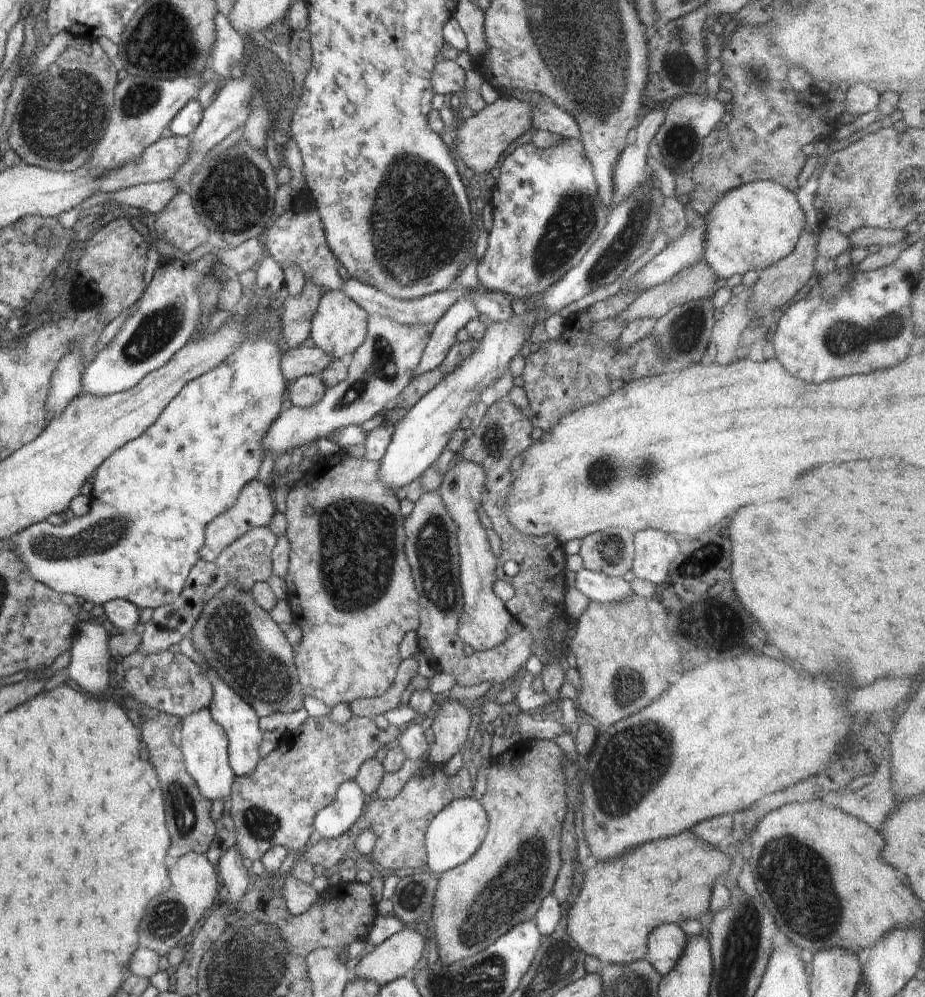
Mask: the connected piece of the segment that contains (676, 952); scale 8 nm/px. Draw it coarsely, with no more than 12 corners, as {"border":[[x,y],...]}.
{"border":[[678,924],[652,930],[644,958],[666,976],[684,954],[688,935]]}

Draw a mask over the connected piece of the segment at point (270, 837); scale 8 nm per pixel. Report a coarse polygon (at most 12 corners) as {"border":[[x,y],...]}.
{"border":[[308,716],[235,776],[236,850],[300,854],[316,814],[389,745]]}

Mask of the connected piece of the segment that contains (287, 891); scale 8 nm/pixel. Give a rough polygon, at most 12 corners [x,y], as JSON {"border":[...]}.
{"border":[[283,876],[282,897],[290,914],[304,914],[318,898],[312,884]]}

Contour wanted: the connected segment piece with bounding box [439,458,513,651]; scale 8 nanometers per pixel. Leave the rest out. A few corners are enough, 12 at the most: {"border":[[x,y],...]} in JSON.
{"border":[[463,458],[440,498],[458,526],[464,646],[489,651],[513,615],[494,594],[496,557],[478,518],[486,472]]}

